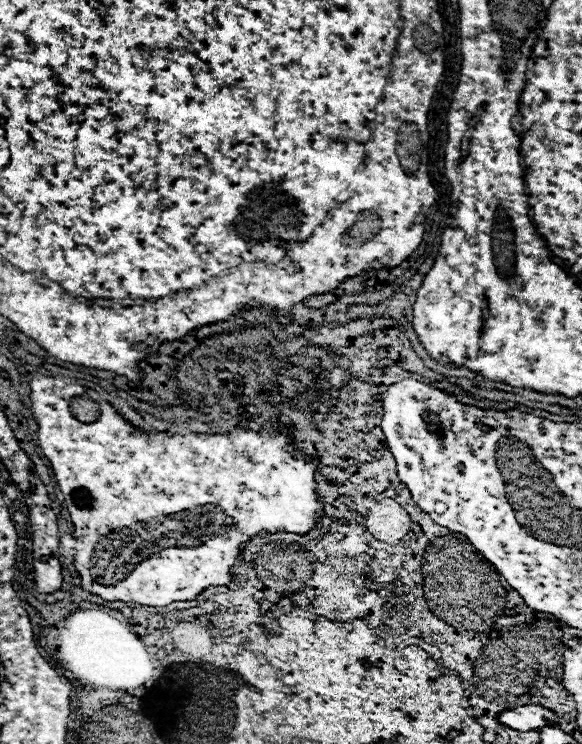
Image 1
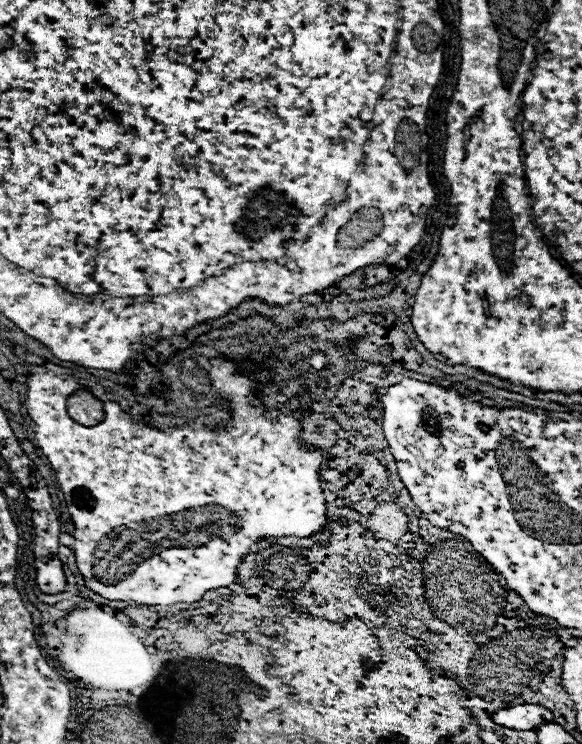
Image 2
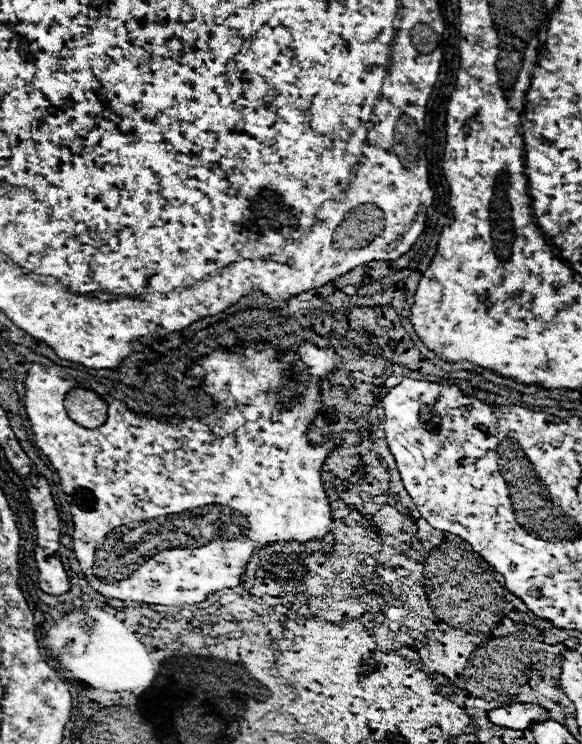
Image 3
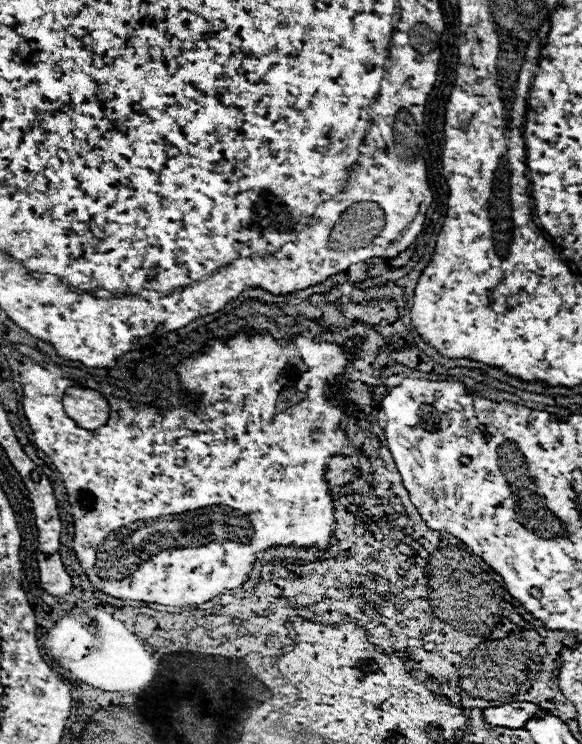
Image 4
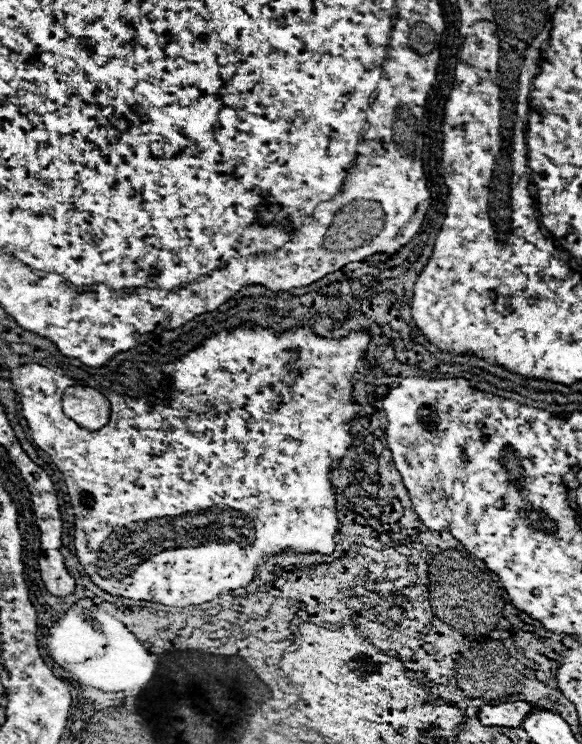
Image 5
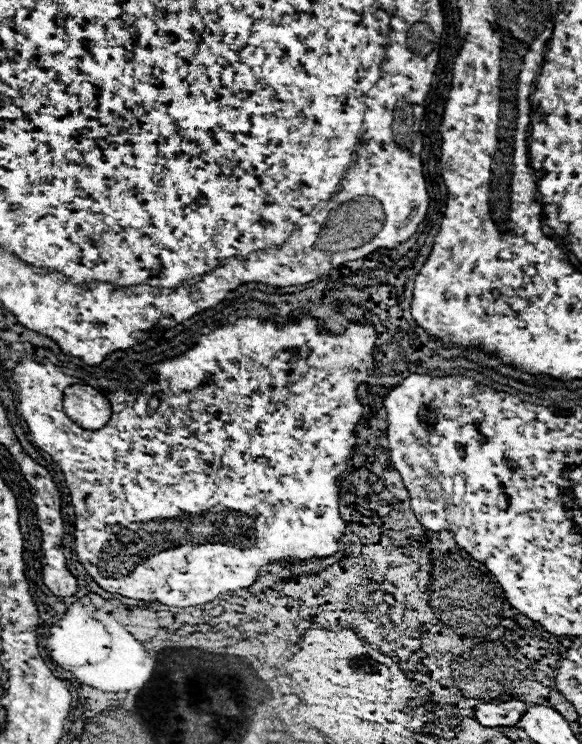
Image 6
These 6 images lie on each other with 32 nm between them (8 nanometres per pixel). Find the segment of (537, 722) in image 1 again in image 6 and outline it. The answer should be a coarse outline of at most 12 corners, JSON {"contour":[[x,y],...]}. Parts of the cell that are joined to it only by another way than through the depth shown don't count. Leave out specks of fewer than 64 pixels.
{"contour":[[520,700],[476,706],[482,726],[516,726],[524,716]]}

